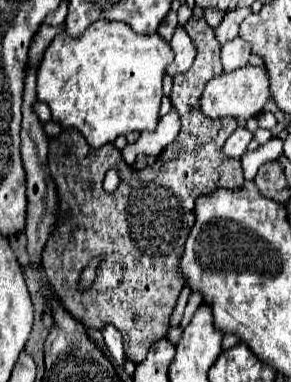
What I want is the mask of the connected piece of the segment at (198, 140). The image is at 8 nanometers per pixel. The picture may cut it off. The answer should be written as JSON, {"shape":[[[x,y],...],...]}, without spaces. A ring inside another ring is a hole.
{"shape":[[[189,18],[189,22],[185,22],[183,28],[193,40],[193,44],[197,46],[197,56],[195,56],[193,66],[185,74],[177,74],[173,78],[171,102],[177,108],[183,126],[181,126],[177,140],[159,154],[153,166],[147,166],[135,172],[129,164],[125,164],[125,160],[121,158],[119,150],[113,144],[93,150],[85,142],[85,138],[77,134],[77,130],[63,130],[61,136],[51,140],[49,144],[49,172],[55,182],[61,218],[49,238],[43,270],[53,290],[59,294],[65,310],[69,310],[75,318],[83,320],[83,324],[95,330],[101,330],[105,324],[115,324],[119,328],[119,332],[123,334],[125,354],[135,364],[145,360],[153,342],[167,336],[173,308],[185,286],[185,280],[179,272],[179,260],[183,256],[187,236],[195,224],[195,200],[219,188],[239,190],[245,182],[243,172],[241,172],[241,162],[223,154],[223,144],[235,132],[237,120],[235,118],[217,118],[217,120],[205,118],[199,106],[201,90],[205,88],[205,84],[213,76],[219,76],[223,72],[221,60],[219,60],[221,44],[215,38],[213,28],[205,22],[205,18]],[[111,168],[119,170],[121,182],[115,188],[115,192],[109,194],[103,190],[103,178],[107,170]],[[95,256],[103,256],[97,280],[87,292],[79,292],[77,288],[79,274]]]}

